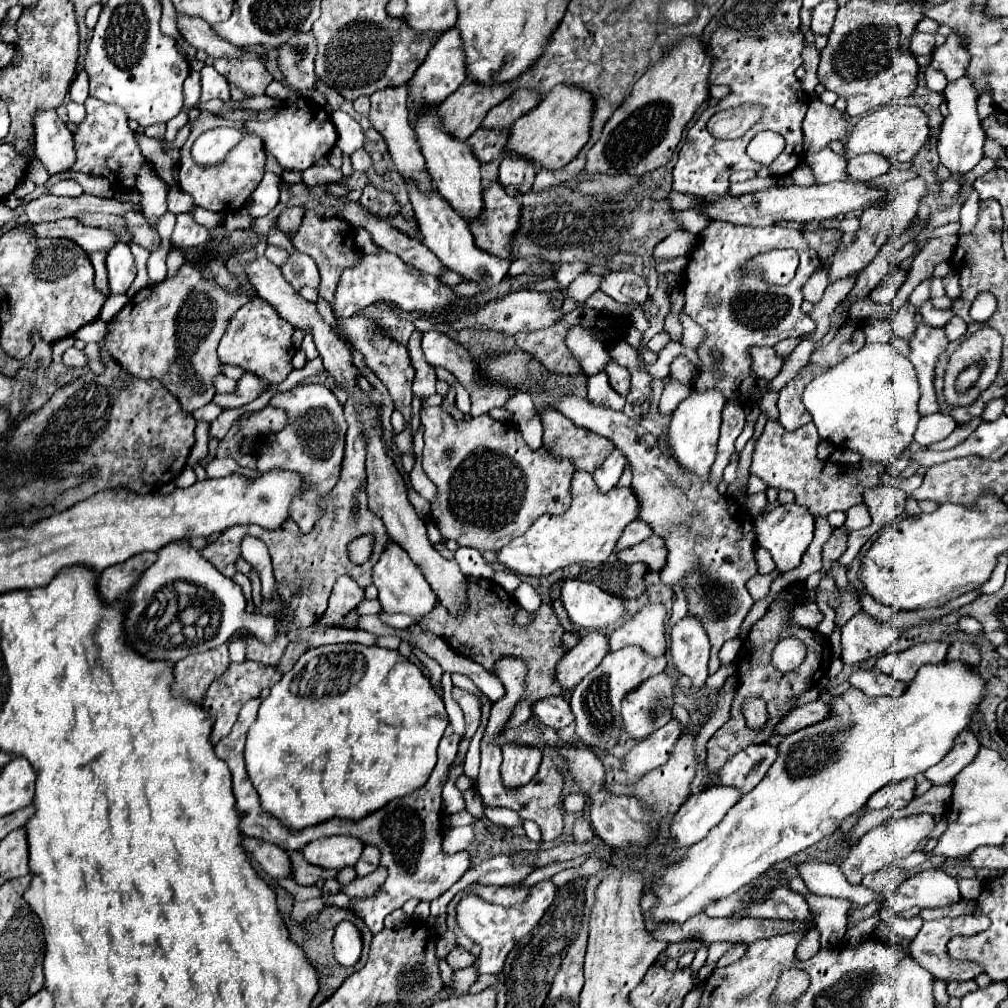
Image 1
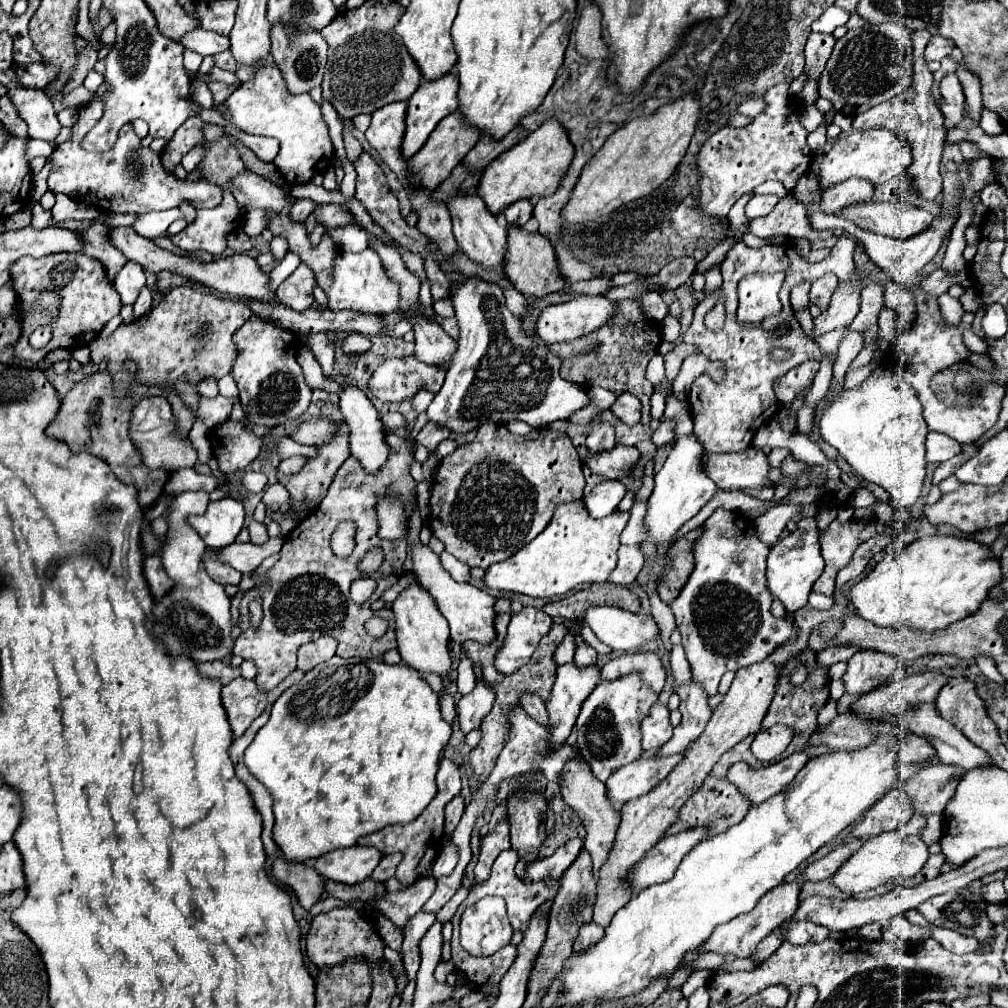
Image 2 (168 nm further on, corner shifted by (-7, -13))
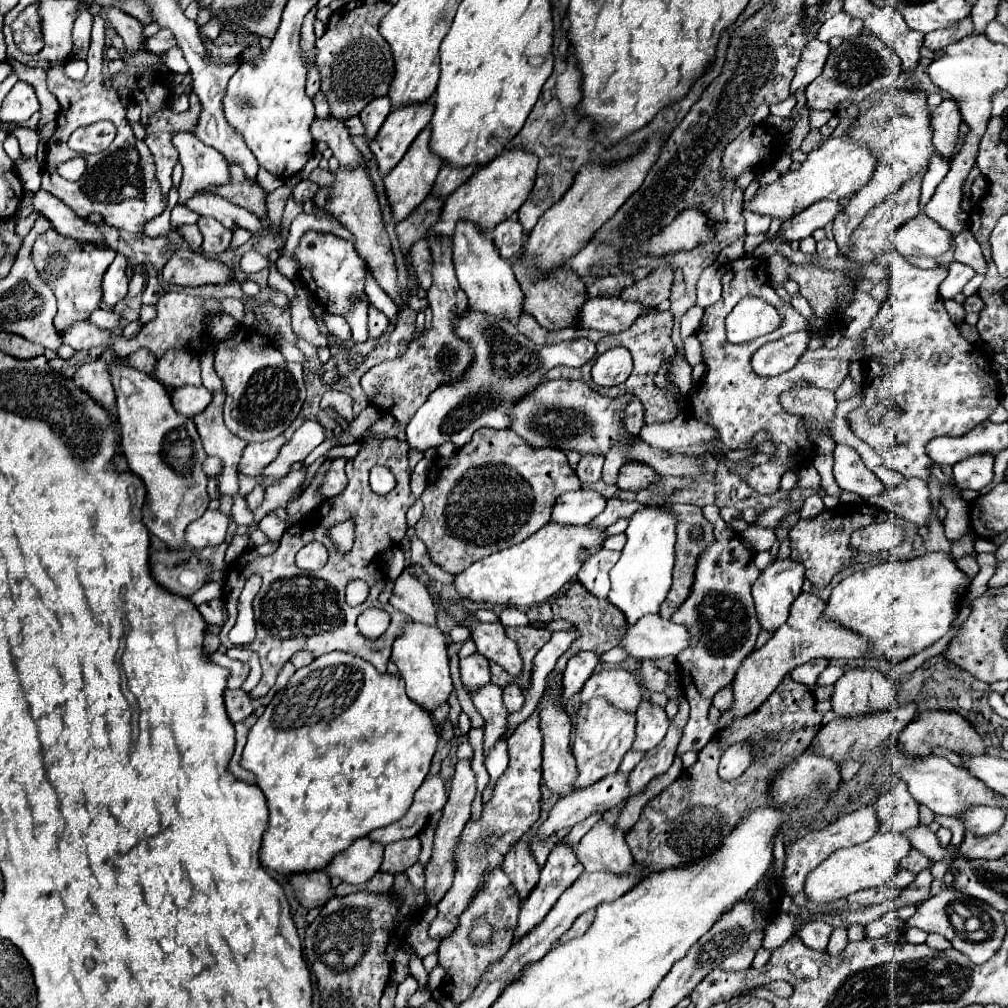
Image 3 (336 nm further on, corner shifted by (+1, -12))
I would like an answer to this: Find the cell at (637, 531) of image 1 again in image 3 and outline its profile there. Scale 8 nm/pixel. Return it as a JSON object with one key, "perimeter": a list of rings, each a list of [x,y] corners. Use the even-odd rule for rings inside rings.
{"perimeter":[[[600,549],[600,553],[594,553],[584,561],[582,569],[578,571],[578,581],[586,587],[588,593],[596,595],[598,599],[608,597],[608,589],[610,589],[608,573],[614,567],[614,563],[618,561],[618,557],[620,557],[620,553],[616,553],[616,551]]]}

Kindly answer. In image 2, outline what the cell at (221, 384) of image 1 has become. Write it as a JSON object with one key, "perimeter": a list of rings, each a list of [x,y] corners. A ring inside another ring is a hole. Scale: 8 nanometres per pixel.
{"perimeter":[[[206,378],[204,382],[198,382],[198,394],[204,398],[216,398],[218,396],[218,384],[214,378]]]}

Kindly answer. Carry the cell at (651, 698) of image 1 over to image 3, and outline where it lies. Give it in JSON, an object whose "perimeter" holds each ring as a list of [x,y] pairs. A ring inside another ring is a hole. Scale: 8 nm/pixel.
{"perimeter":[[[642,701],[636,711],[636,739],[632,749],[646,751],[656,747],[666,731],[668,731],[668,717],[666,711],[660,705],[654,705],[650,701]]]}

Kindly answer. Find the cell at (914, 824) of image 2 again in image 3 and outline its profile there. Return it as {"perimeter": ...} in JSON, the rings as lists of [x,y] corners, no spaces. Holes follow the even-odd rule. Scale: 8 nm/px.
{"perimeter":[[[918,825],[914,829],[908,829],[904,833],[908,837],[908,841],[912,841],[912,847],[916,847],[918,851],[922,851],[924,855],[928,855],[932,861],[940,861],[942,857],[946,859],[948,867],[950,867],[950,861],[952,861],[952,847],[946,847],[946,851],[940,847],[936,835],[924,827],[924,825]]]}

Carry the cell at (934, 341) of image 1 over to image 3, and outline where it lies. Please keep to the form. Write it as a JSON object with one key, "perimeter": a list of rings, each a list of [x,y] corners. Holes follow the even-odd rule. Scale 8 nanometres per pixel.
{"perimeter":[[[896,251],[886,253],[876,263],[884,265],[890,273],[890,293],[878,315],[872,319],[870,327],[860,335],[860,339],[850,339],[842,335],[836,349],[820,347],[816,351],[806,351],[800,361],[866,361],[868,377],[864,381],[866,389],[862,389],[862,403],[846,415],[846,423],[856,437],[868,443],[882,457],[888,469],[904,477],[918,477],[926,481],[930,477],[930,469],[936,465],[926,453],[926,443],[938,435],[960,437],[974,429],[980,421],[986,421],[1000,403],[1000,383],[992,377],[992,367],[984,351],[962,337],[962,333],[950,321],[950,315],[944,309],[944,299],[938,295],[938,285],[946,277],[946,269],[916,269],[908,265],[904,257]],[[882,399],[890,399],[900,411],[890,411],[882,421],[874,423],[870,421],[868,411]]]}

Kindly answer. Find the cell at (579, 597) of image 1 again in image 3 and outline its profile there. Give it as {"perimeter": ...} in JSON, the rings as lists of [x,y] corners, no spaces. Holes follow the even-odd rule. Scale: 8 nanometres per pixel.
{"perimeter":[[[648,615],[642,617],[636,625],[628,627],[622,637],[622,647],[628,651],[628,655],[644,661],[644,659],[658,659],[658,657],[676,657],[690,645],[690,633],[684,625],[664,621],[660,615]]]}

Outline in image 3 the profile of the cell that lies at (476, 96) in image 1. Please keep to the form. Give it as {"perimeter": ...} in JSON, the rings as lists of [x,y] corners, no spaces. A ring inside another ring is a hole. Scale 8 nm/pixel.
{"perimeter":[[[426,127],[414,139],[414,143],[410,145],[404,159],[384,177],[384,191],[388,195],[388,203],[390,203],[390,209],[392,209],[394,223],[404,221],[428,197],[428,189],[432,189],[432,181],[436,179],[436,173],[442,167],[442,161],[434,153],[430,153],[428,141],[430,141],[430,127]]]}

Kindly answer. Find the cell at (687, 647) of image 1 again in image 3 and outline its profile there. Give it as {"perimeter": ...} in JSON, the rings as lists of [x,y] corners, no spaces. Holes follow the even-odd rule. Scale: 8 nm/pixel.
{"perimeter":[[[670,725],[666,737],[654,749],[646,751],[644,761],[640,761],[628,777],[628,789],[630,789],[628,797],[634,797],[634,795],[642,793],[654,777],[668,771],[668,767],[674,761],[674,751],[676,751],[676,745],[680,741],[680,733],[682,733],[680,729]]]}

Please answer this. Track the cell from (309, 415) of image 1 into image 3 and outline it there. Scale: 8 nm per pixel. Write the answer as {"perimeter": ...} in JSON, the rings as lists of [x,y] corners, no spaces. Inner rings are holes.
{"perimeter":[[[306,469],[290,471],[282,481],[278,481],[276,485],[266,487],[264,503],[254,511],[254,525],[248,527],[250,533],[256,529],[256,521],[260,521],[264,515],[268,515],[268,511],[274,511],[278,507],[286,507],[296,497],[296,491],[304,483],[304,475],[306,475]]]}

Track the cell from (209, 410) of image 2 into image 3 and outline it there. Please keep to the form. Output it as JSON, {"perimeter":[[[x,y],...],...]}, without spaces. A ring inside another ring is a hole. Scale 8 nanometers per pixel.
{"perimeter":[[[184,385],[178,387],[170,393],[170,399],[174,401],[174,409],[186,417],[194,417],[196,413],[204,411],[208,403],[212,401],[212,393],[206,387],[194,387],[194,385]]]}

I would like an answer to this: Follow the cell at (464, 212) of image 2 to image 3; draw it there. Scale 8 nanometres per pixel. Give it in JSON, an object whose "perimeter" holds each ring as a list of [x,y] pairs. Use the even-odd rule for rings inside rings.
{"perimeter":[[[470,221],[458,223],[452,239],[452,259],[454,259],[454,269],[456,269],[460,289],[468,295],[470,309],[496,319],[508,319],[510,323],[516,325],[520,315],[524,313],[524,307],[522,307],[524,293],[514,277],[510,261],[504,261],[496,253],[496,247],[492,245],[490,235],[482,233]]]}

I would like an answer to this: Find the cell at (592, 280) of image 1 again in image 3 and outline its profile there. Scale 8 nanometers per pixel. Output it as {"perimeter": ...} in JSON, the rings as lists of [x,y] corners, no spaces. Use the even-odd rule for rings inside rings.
{"perimeter":[[[660,267],[652,271],[646,279],[640,279],[632,287],[626,287],[620,293],[620,299],[638,301],[648,307],[656,307],[658,303],[670,297],[672,281],[674,281],[674,271],[670,267]]]}

